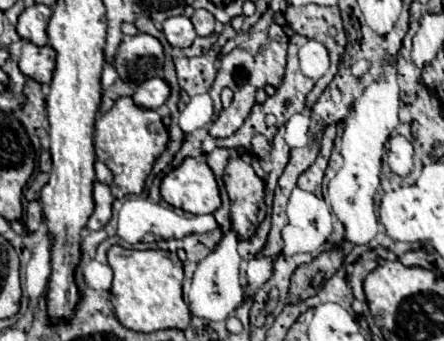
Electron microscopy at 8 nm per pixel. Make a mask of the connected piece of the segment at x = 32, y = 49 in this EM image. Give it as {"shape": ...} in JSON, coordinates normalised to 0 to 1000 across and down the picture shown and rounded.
{"shape":[[[74,126],[52,132],[43,202],[56,226],[79,232],[83,243],[115,243],[119,196],[124,196],[124,150],[115,132],[101,138],[83,138]]]}

